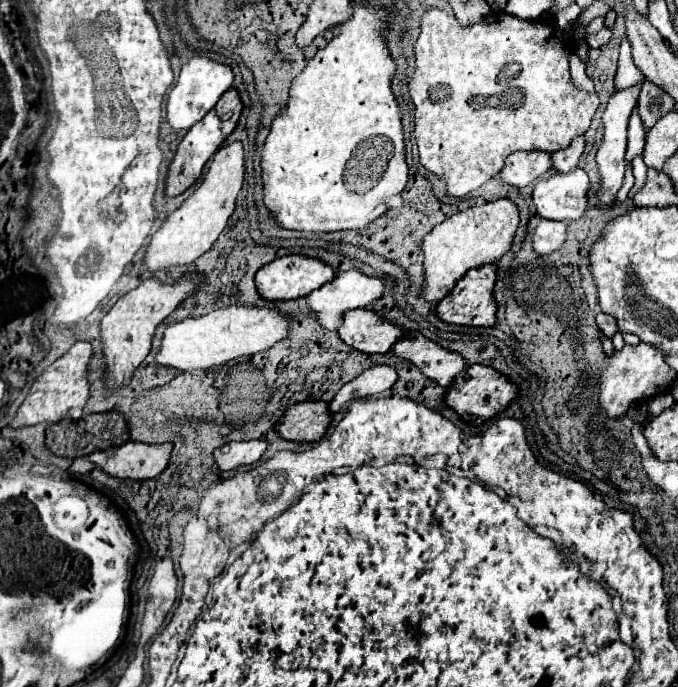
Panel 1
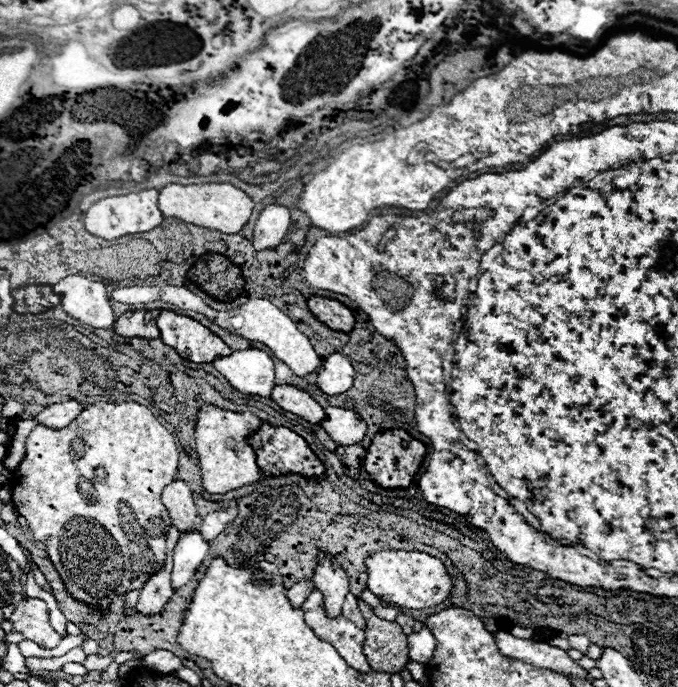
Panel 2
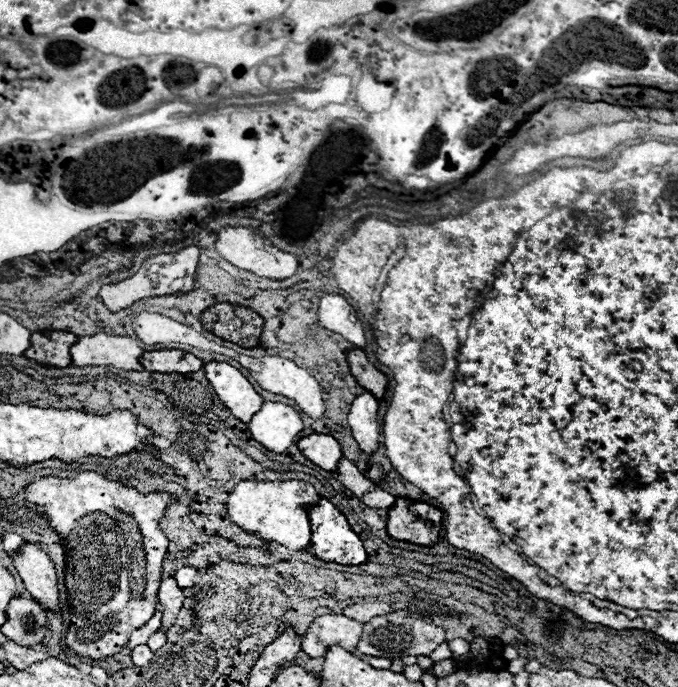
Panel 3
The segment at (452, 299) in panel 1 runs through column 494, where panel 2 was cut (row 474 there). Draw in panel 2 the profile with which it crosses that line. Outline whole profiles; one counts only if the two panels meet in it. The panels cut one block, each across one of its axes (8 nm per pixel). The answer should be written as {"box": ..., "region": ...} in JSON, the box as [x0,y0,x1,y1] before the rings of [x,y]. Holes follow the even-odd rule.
{"box":[248,422,324,478],"region":[[[262,422],[260,428],[248,438],[248,444],[254,448],[256,462],[266,476],[296,472],[296,474],[302,474],[302,476],[310,478],[310,476],[322,476],[324,474],[324,464],[312,452],[308,442],[302,436],[298,436],[296,432],[292,432],[284,426],[272,426],[270,422]]]}

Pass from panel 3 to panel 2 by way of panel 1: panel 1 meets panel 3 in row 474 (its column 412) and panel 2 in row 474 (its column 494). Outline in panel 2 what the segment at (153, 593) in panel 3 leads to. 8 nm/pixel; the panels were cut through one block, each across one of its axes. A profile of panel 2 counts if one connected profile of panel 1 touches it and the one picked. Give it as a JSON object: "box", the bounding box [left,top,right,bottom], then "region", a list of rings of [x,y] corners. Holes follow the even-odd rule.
{"box":[10,402,176,608],"region":[[[96,402],[66,428],[54,430],[38,424],[30,432],[26,438],[26,456],[14,470],[10,486],[12,506],[28,520],[34,538],[46,544],[48,558],[56,564],[68,592],[78,600],[108,608],[114,596],[142,590],[146,580],[162,568],[166,558],[166,536],[172,522],[160,494],[176,474],[176,438],[146,406],[138,402]]]}

